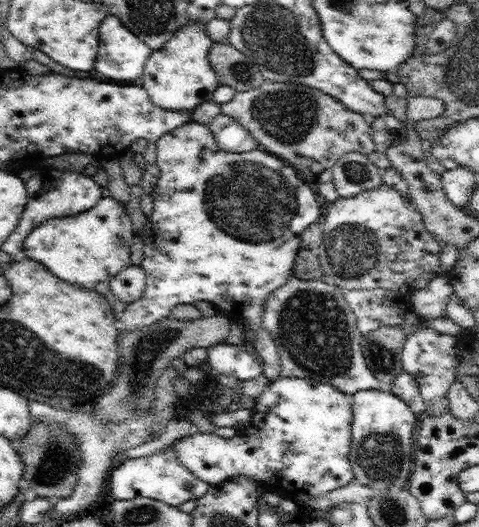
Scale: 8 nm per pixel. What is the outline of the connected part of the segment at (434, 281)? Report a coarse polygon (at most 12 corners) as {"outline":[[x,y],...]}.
{"outline":[[444,274],[408,300],[421,320],[446,314],[453,288]]}

